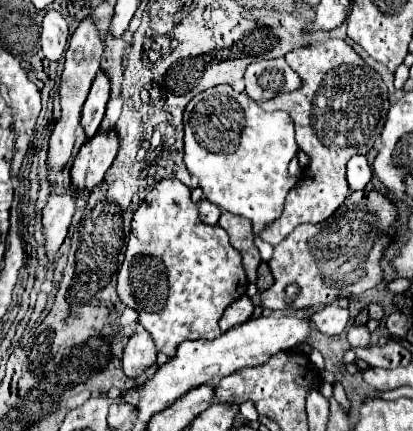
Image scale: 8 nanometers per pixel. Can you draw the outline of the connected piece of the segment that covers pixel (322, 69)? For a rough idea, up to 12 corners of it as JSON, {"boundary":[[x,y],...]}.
{"boundary":[[344,41],[294,49],[302,85],[260,103],[288,111],[310,157],[270,245],[326,221],[346,163],[390,109],[382,77]]}

